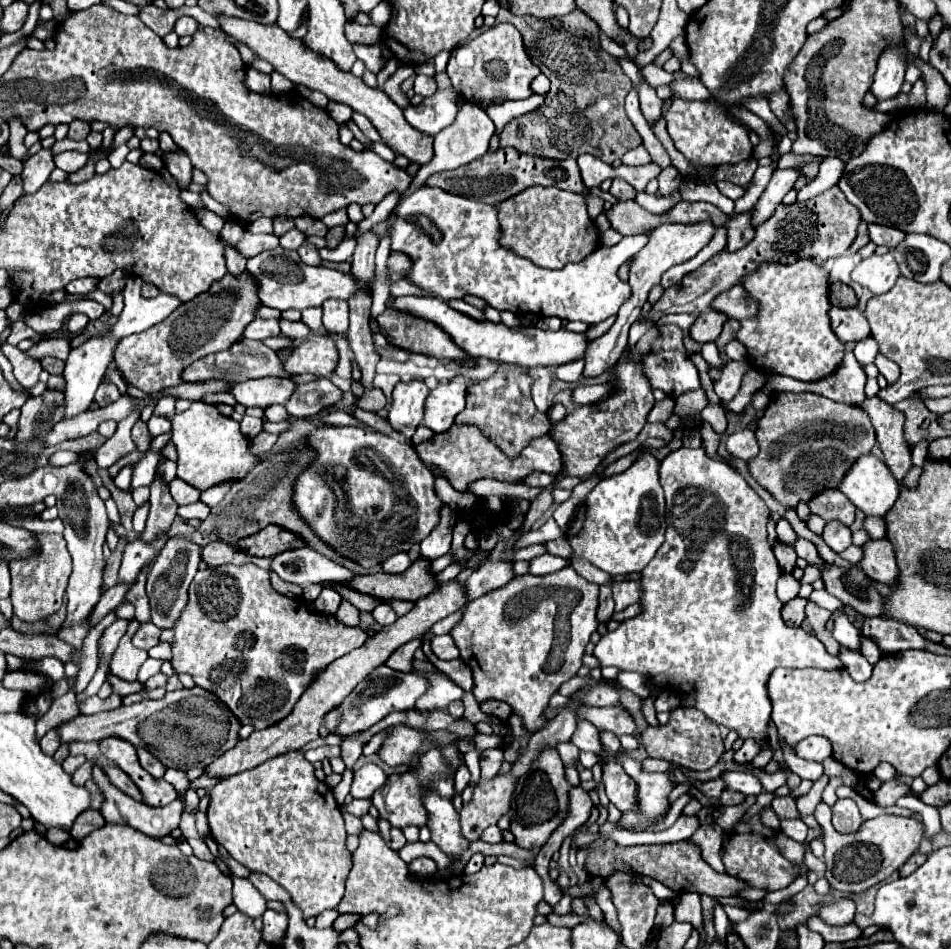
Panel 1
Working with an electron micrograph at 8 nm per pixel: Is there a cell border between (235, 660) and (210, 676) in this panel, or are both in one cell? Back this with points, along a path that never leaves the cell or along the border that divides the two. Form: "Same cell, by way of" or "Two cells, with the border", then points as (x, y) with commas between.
Same cell, by way of (222, 670)

